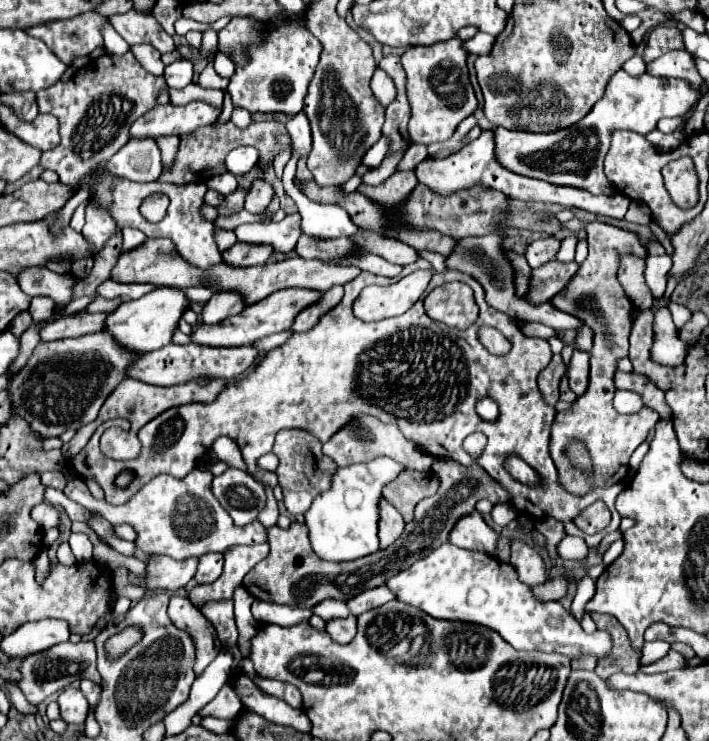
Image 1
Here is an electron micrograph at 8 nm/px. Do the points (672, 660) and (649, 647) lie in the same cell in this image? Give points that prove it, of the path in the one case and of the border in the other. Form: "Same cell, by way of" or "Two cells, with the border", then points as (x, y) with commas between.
Two cells, with the border (641, 665), (657, 662), (658, 660), (660, 660), (660, 658), (666, 656), (666, 654), (668, 654), (668, 652), (671, 649)

